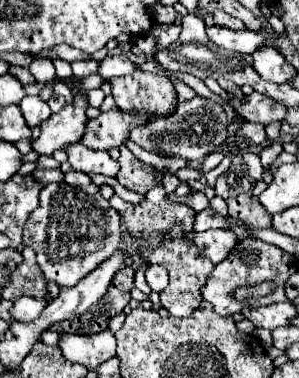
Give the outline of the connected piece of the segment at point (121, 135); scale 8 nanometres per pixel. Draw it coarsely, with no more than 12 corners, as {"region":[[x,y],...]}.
{"region":[[114,107],[90,119],[82,143],[112,149],[126,143],[144,111]]}

